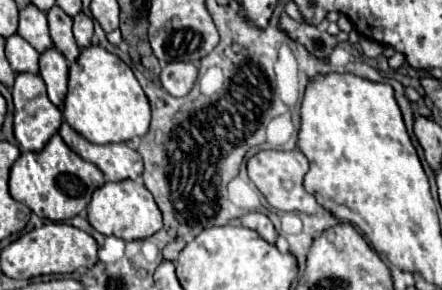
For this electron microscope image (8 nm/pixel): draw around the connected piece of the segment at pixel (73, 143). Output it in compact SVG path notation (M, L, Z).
M66 121L62 123L58 133L72 151L76 151L82 159L94 163L104 173L106 181L136 179L142 173L142 157L128 143L90 143L80 133L76 133Z

